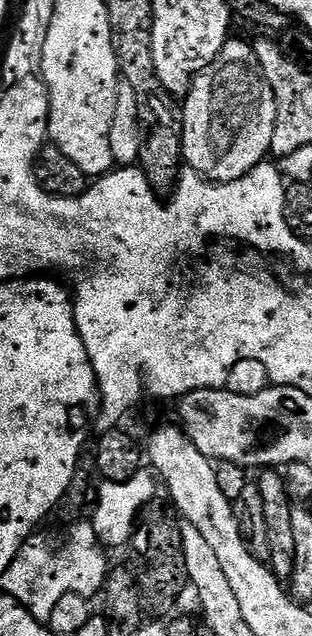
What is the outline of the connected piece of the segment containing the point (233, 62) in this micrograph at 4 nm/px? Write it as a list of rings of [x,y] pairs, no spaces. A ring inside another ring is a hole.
[[[229,38],[222,45],[218,57],[210,61],[206,70],[192,80],[192,87],[183,100],[182,130],[184,132],[184,158],[187,166],[213,183],[229,183],[248,175],[250,169],[269,158],[274,141],[274,127],[278,121],[278,105],[274,89],[262,73],[262,65],[249,40]]]

